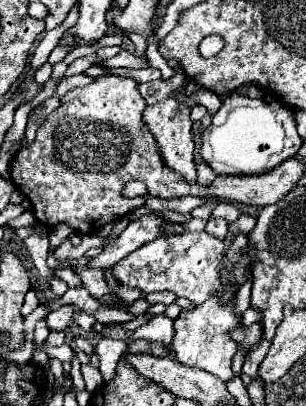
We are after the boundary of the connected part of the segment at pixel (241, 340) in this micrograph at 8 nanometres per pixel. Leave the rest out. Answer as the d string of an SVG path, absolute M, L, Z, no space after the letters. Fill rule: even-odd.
M261 321L253 323L251 327L239 327L233 329L233 331L231 331L231 338L239 345L243 345L245 355L247 355L247 353L249 353L253 347L257 347L257 345L261 343L261 339L263 339Z

